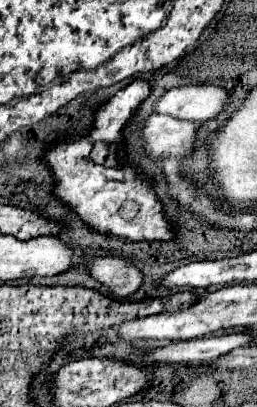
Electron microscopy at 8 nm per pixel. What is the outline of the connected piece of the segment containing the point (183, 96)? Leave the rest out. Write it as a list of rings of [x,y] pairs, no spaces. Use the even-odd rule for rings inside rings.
[[[182,85],[168,89],[154,105],[156,113],[186,121],[206,121],[222,111],[226,91],[214,85]]]

